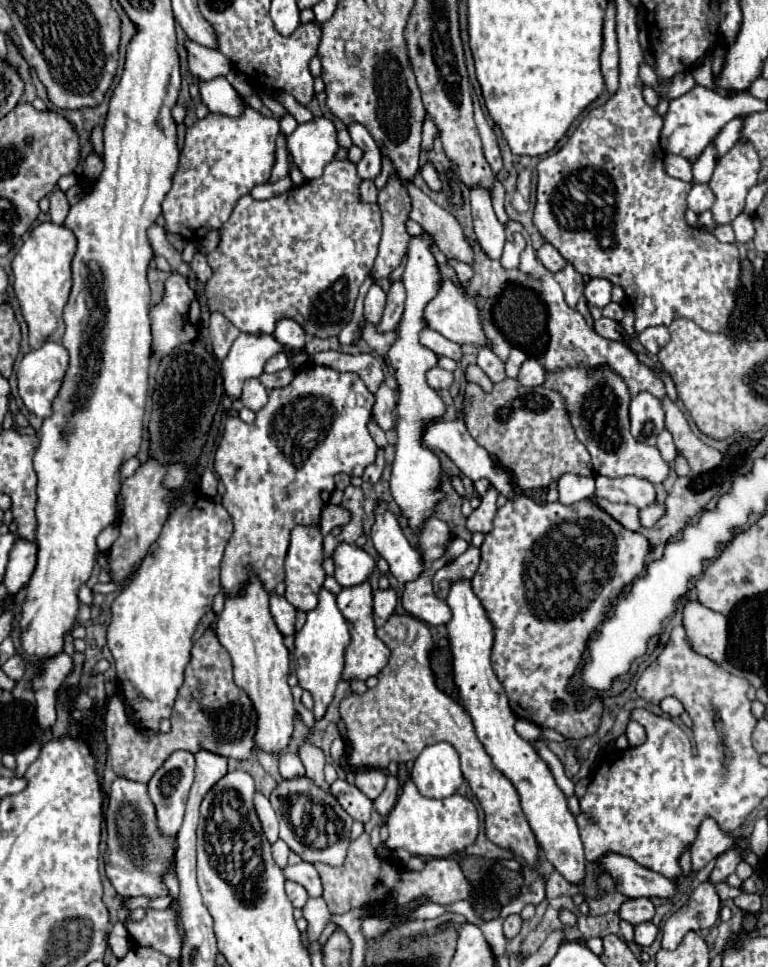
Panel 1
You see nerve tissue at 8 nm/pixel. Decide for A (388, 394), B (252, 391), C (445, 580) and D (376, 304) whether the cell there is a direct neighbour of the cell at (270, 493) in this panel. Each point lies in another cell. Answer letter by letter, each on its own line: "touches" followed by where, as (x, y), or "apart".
A: touches (372, 406)
B: touches (264, 404)
C: apart
D: apart

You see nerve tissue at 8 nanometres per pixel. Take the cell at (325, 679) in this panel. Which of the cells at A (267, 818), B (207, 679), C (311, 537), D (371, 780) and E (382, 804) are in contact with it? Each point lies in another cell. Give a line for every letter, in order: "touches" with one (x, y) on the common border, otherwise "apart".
A: apart
B: apart
C: touches (317, 600)
D: apart
E: apart

